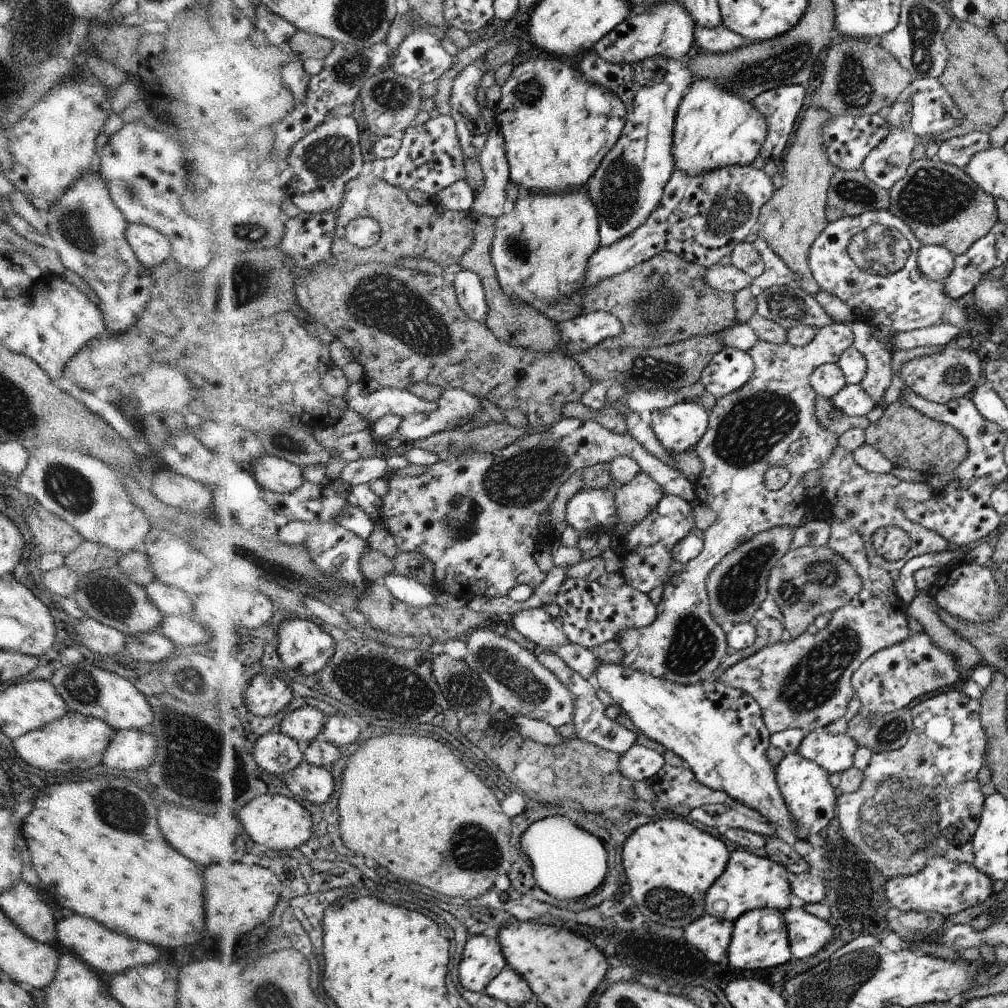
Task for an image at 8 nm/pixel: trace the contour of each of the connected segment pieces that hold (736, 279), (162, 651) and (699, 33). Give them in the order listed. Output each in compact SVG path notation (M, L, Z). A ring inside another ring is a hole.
M713 265L706 272L705 282L720 293L735 293L744 288L754 288L753 278L733 265Z
M160 629L129 636L125 644L134 660L144 660L144 662L160 662L160 660L172 657L175 648L172 640Z
M724 25L712 28L712 30L701 26L694 28L693 46L708 52L732 52L732 50L738 50L744 44L750 44L751 42L748 38L742 38L742 36L728 30Z

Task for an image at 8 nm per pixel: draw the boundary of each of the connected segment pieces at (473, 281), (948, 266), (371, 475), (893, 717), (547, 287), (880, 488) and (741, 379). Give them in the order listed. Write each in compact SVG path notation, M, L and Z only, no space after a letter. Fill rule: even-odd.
M462 269L455 278L455 287L462 308L475 321L485 322L488 314L486 295L478 274L468 269Z
M938 245L921 247L917 253L917 265L920 272L934 282L944 282L953 271L956 256L949 248Z
M370 457L351 461L342 473L344 482L353 487L370 484L378 478L386 479L391 472L386 459Z
M901 708L901 710L886 714L871 713L869 710L863 709L847 723L846 734L850 738L854 738L854 742L859 747L869 748L874 753L898 750L904 747L913 732L913 714L909 708Z
M585 184L582 188L572 190L572 194L536 194L536 192L522 192L521 196L516 200L516 202L514 202L512 212L502 214L502 216L499 216L496 220L494 220L494 228L496 228L496 232L494 232L494 240L492 241L492 248L490 248L490 252L494 268L497 272L498 284L500 284L500 288L504 290L504 294L512 298L512 302L514 304L529 306L530 310L552 306L552 304L560 302L562 298L576 294L576 292L582 288L582 282L586 280L586 268L589 267L589 260L592 258L594 252L598 250L598 247L601 246L598 211L596 206L594 206L594 202L592 202L592 198L590 198L590 196L588 196L588 192L586 192Z
M836 446L832 450L832 456L828 458L825 465L820 466L816 470L819 473L820 496L825 497L830 504L830 511L832 513L831 520L838 521L845 524L851 524L858 532L861 533L864 539L864 546L866 546L866 556L868 562L876 568L882 568L888 572L892 570L900 570L906 562L916 558L916 556L924 556L924 554L942 554L946 550L950 550L950 545L940 534L916 524L906 518L906 514L902 512L902 508L898 506L898 502L902 498L914 500L914 502L924 502L934 497L934 490L928 483L916 483L914 481L900 481L891 473L888 474L874 474L873 472L866 472L864 468L860 468L854 462L853 452ZM896 526L902 528L904 532L908 533L910 538L910 550L904 558L897 561L887 561L876 554L874 546L872 546L872 536L882 527Z
M725 347L712 357L699 379L718 399L742 388L753 372L754 361L748 351Z

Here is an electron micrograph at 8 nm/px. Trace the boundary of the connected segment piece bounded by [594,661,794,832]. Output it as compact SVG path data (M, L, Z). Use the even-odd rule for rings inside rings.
M603 661L600 663L600 668L596 670L594 683L597 688L610 694L612 702L626 712L634 722L634 726L642 734L654 740L658 748L672 750L674 754L680 756L684 765L694 772L694 776L704 786L715 791L726 792L740 804L760 813L776 830L780 827L792 832L794 828L792 814L777 784L776 768L770 764L766 755L768 746L772 744L772 733L765 724L761 705L754 700L753 696L737 688L720 684L717 678L702 681L700 684L682 686L682 684L666 682L646 672L626 668L622 663L606 664Z

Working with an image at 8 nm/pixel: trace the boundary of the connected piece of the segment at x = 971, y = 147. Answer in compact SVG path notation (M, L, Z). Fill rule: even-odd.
M971 132L961 137L952 137L941 143L936 154L943 163L964 169L974 154L990 147L990 135L985 132Z

